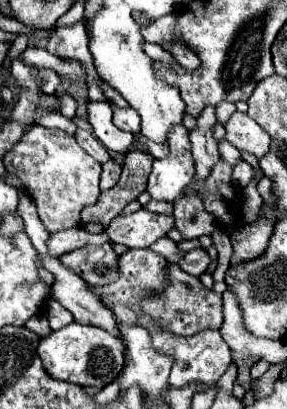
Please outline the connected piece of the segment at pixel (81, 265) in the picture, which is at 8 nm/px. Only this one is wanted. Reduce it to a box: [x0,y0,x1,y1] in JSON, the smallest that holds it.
[59,243,117,287]

